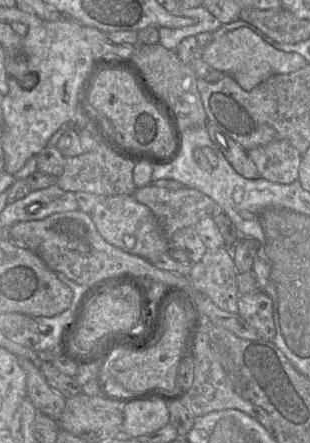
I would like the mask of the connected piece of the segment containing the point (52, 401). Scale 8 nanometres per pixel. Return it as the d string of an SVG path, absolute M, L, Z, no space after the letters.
M23 357L18 358L26 373L27 397L38 412L58 421L65 409L66 398L48 385L37 365Z

